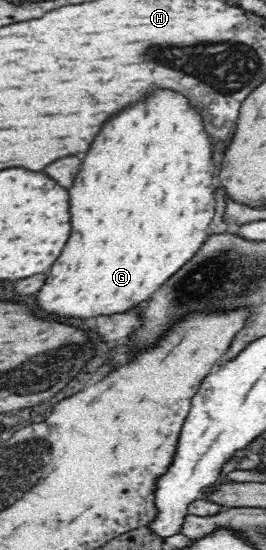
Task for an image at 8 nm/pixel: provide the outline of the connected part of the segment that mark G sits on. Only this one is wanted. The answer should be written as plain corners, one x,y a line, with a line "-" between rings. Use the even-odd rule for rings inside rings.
153,90
153,94
147,100
151,100
151,102
141,100
137,104
131,104
125,110
121,110
121,114
115,114
113,118
109,118
109,122
105,122
105,126
99,130
97,138
93,140
93,146
85,154
85,158
81,162
81,170
79,170
73,186
69,188
73,232
71,232
69,242
65,244
65,250
53,264
53,268
45,280
45,286
37,294
39,308
45,314
51,314
53,318
93,318
93,316
101,316
101,314
116,315
128,311
133,306
141,304
143,300
147,300
161,286
161,282
169,280
183,264
187,264
197,254
201,244
207,240
207,226
211,224
211,218
215,214
215,196
213,196
215,166
213,166
213,146
211,146
209,134
205,134
203,118
197,110
193,110
189,106
189,100
185,96
181,96
173,90

